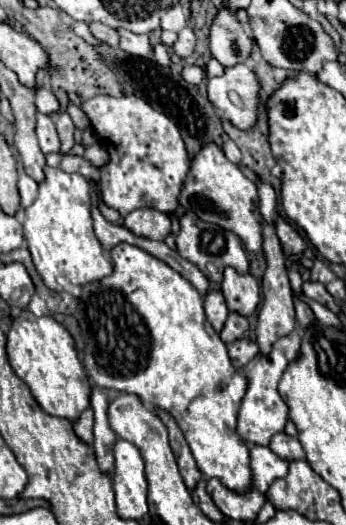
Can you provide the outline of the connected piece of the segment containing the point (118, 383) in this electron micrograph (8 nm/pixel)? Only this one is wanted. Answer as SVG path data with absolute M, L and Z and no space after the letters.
M120 243L112 251L114 273L82 287L78 321L86 339L84 367L94 385L134 393L146 407L166 409L180 425L198 469L206 479L218 477L228 489L248 493L254 487L250 469L250 445L236 433L238 409L248 389L248 379L234 369L226 343L208 323L202 307L202 295L178 271L152 257L140 247Z

